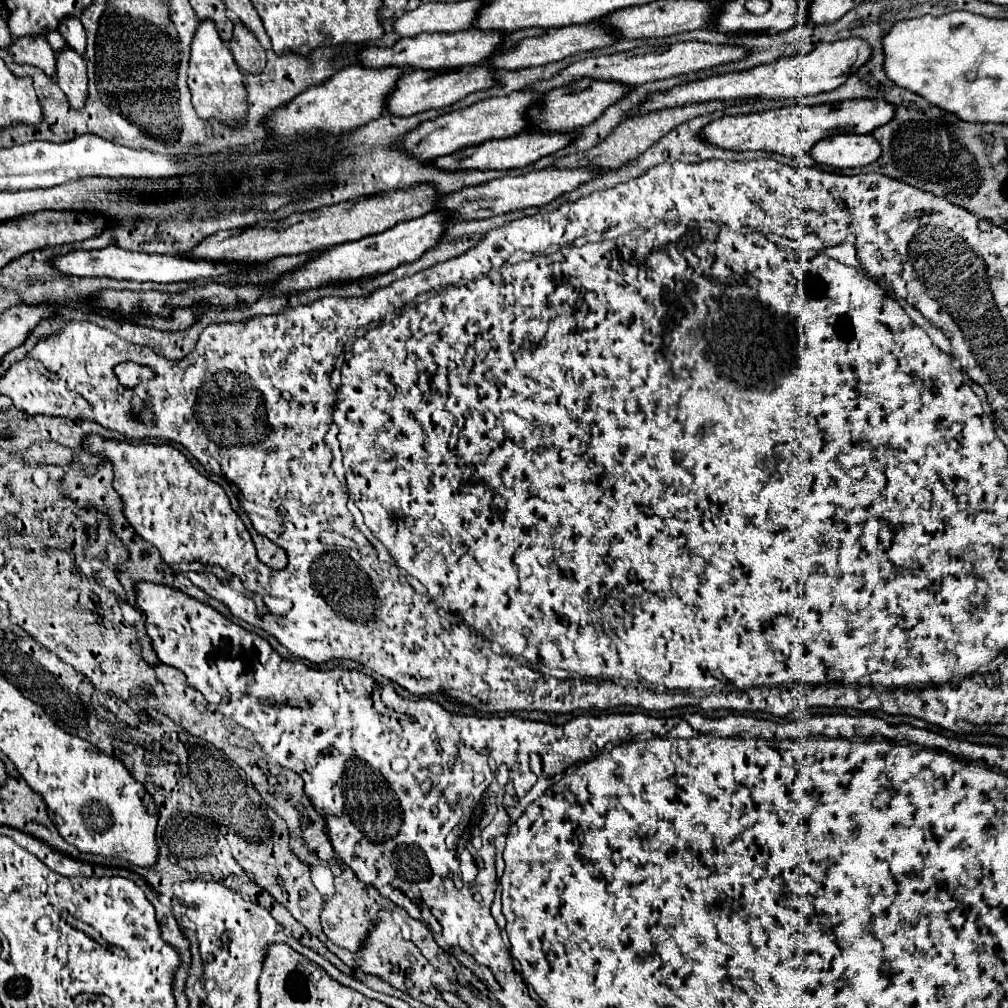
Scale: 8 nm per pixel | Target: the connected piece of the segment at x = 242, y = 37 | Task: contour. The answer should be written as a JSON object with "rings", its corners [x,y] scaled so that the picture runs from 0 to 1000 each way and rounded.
{"rings":[[[239,23],[233,25],[227,49],[239,70],[257,74],[263,68],[263,51],[257,45],[257,41],[253,39],[253,35],[243,25],[239,25]]]}

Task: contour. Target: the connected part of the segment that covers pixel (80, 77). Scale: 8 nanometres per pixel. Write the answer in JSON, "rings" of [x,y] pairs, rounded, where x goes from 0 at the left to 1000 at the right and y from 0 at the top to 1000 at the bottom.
{"rings":[[[70,47],[63,53],[57,53],[57,84],[66,94],[72,108],[82,108],[88,96],[86,90],[86,64],[80,55]]]}

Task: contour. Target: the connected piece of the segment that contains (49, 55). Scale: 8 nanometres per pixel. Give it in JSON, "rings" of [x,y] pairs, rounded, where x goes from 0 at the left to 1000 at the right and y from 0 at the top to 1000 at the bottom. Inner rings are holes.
{"rings":[[[41,35],[41,39],[15,39],[9,47],[15,63],[39,66],[47,76],[55,76],[55,51]]]}

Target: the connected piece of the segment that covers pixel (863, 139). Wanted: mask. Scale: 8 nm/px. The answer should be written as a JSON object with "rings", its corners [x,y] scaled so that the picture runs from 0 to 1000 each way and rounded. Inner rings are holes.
{"rings":[[[826,134],[813,140],[807,150],[807,158],[824,166],[858,166],[874,156],[874,144],[866,134]]]}

